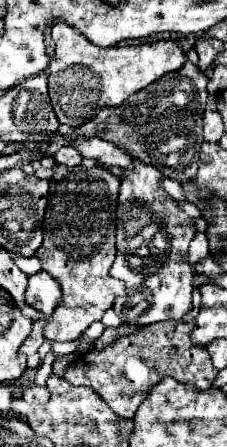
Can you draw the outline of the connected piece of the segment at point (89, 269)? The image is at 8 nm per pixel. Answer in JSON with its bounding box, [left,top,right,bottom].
[37,166,125,342]

